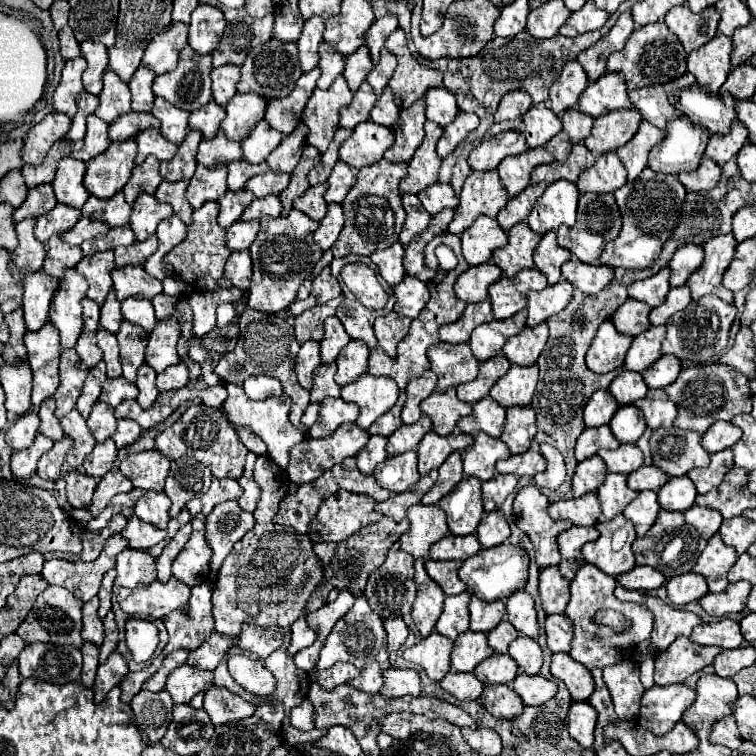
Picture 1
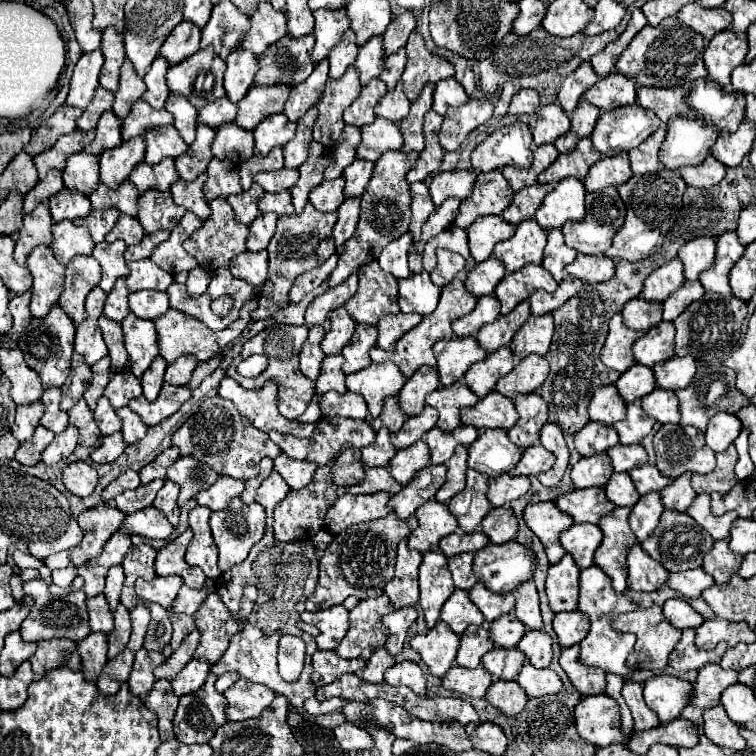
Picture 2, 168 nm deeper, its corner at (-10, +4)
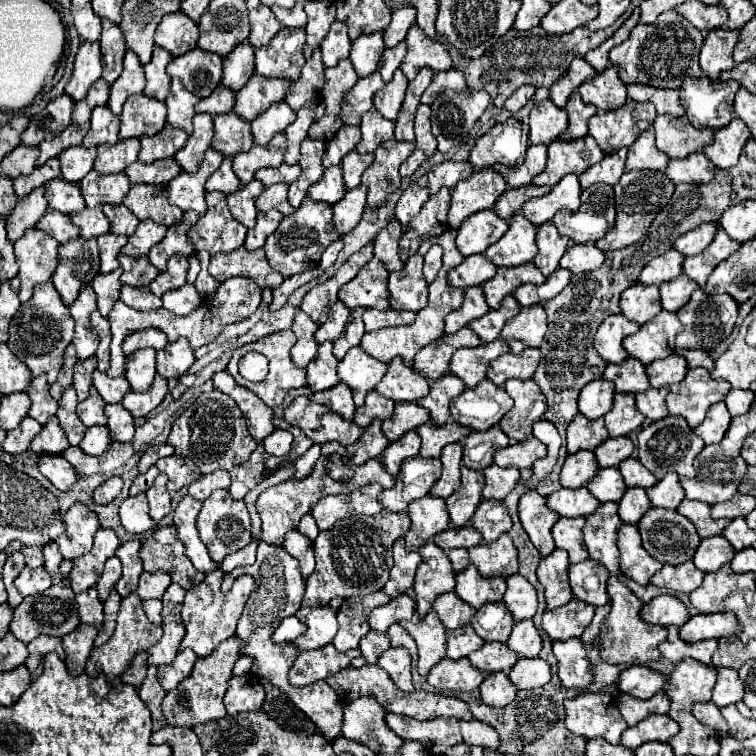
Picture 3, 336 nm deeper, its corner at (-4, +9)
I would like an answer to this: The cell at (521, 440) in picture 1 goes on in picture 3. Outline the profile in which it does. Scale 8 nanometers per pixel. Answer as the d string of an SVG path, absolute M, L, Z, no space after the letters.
M532 379L506 381L506 393L514 399L514 407L502 417L500 427L512 441L524 441L532 437L532 425L544 417L546 399Z

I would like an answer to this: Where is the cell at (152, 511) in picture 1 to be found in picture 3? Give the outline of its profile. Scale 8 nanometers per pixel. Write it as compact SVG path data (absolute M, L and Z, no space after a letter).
M160 473L154 481L154 485L146 491L146 497L150 503L150 515L156 521L160 521L162 517L166 517L170 513L170 495L166 491L166 483L168 483L168 477L164 473Z

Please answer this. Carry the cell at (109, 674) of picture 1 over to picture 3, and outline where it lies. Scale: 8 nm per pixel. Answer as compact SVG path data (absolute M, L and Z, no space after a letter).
M130 593L128 597L122 599L120 603L120 611L118 611L118 625L116 625L116 631L114 635L110 637L110 641L102 647L94 647L92 653L90 653L90 659L86 663L86 675L88 677L98 677L100 673L106 675L108 681L114 681L114 677L122 675L128 665L130 665L130 659L136 657L136 653L140 651L148 651L150 647L154 647L162 637L162 627L156 627L148 621L142 605L140 605L140 597L136 593Z

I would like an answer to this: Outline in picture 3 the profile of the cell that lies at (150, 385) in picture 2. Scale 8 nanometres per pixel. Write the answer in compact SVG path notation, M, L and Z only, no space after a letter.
M140 349L126 359L126 379L138 393L150 389L156 375L156 349Z

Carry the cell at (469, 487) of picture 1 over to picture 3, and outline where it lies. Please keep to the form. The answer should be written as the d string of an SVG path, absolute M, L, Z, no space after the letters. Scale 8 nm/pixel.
M462 467L462 485L454 495L446 499L450 523L454 527L466 527L466 523L470 523L476 507L482 501L482 485L482 471L470 471L468 467Z

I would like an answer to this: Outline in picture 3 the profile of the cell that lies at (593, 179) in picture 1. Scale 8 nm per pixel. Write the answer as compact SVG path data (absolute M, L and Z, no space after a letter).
M618 149L616 153L606 155L600 163L592 165L580 175L580 187L586 189L592 183L606 183L606 185L616 185L624 173L626 165L626 153L628 149Z

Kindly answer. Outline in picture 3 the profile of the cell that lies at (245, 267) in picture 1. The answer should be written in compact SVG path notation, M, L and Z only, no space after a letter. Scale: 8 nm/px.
M240 247L232 253L214 255L208 271L220 283L230 277L236 277L236 275L252 277L260 287L276 289L282 283L282 277L268 265L264 249L248 251L246 247Z

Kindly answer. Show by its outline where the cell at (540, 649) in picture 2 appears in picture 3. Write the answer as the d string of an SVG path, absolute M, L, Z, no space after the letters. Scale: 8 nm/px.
M526 619L526 621L518 621L514 625L506 645L510 645L510 649L516 651L520 657L534 659L534 657L538 657L538 653L542 649L542 637L540 637L538 629L534 627L534 623L530 619Z

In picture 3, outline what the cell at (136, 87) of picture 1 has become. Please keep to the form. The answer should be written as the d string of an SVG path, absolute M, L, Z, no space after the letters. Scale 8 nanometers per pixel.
M154 47L152 61L148 65L144 65L144 71L146 71L146 89L144 89L144 95L146 97L158 99L158 101L166 99L168 89L170 89L170 77L166 73L166 65L170 61L172 61L170 53L166 53L160 47Z

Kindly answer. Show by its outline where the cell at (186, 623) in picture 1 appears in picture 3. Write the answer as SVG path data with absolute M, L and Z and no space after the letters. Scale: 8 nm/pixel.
M146 651L138 653L134 657L134 661L130 663L130 667L126 669L126 673L122 675L122 681L128 683L128 685L138 687L144 681L144 677L146 677L146 659L148 659L148 653Z

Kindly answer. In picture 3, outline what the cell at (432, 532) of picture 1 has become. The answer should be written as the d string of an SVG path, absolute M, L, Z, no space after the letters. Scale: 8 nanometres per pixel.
M432 495L412 501L408 505L408 515L412 519L412 527L406 533L404 541L406 541L406 549L410 551L418 551L418 547L422 547L436 533L448 529L450 525L444 499Z

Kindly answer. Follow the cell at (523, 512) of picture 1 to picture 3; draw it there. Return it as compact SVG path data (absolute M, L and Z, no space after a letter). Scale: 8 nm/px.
M528 489L518 503L518 515L524 531L528 533L532 545L540 551L542 557L554 551L554 539L552 539L552 525L560 519L558 513L546 507L546 499L538 495L534 489Z

